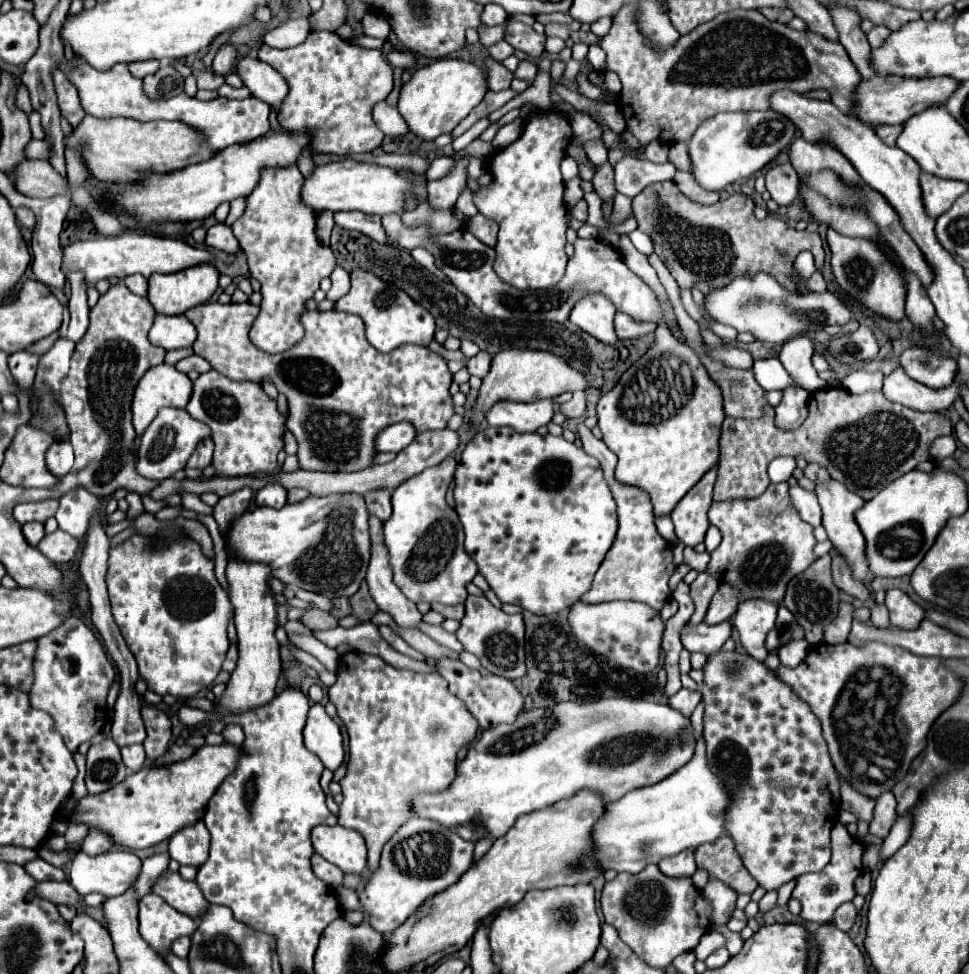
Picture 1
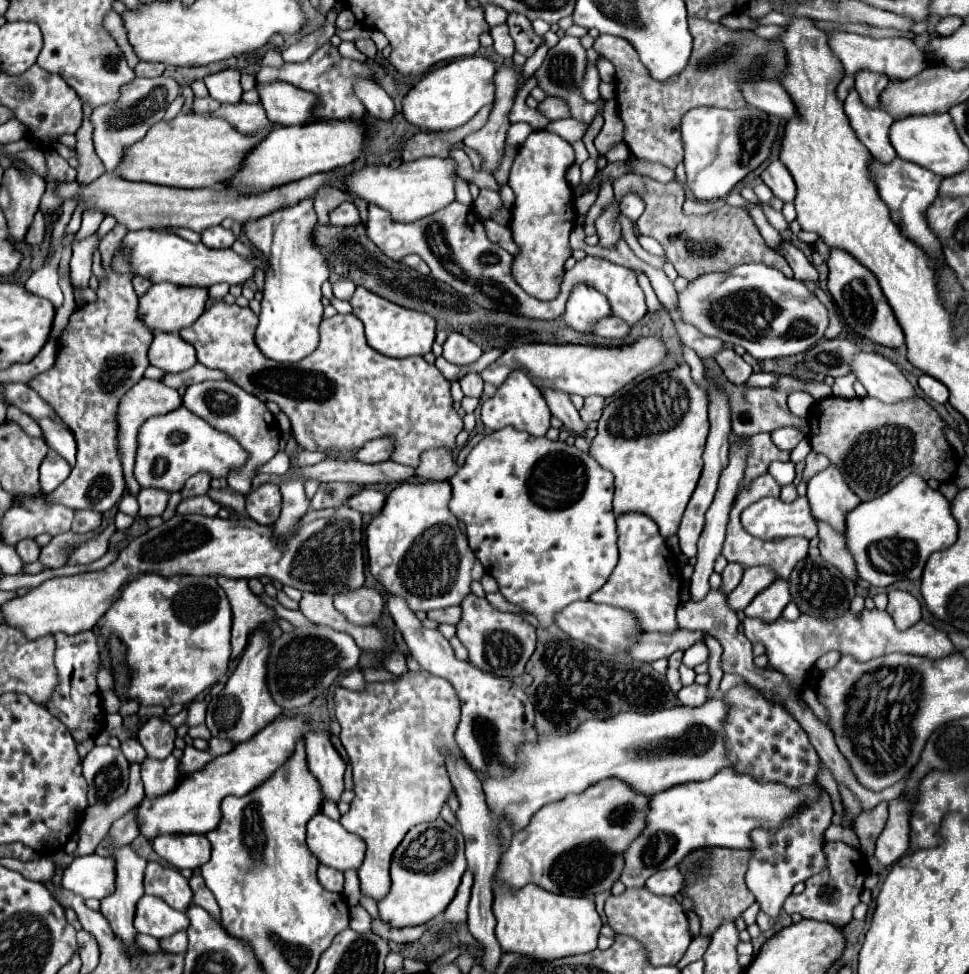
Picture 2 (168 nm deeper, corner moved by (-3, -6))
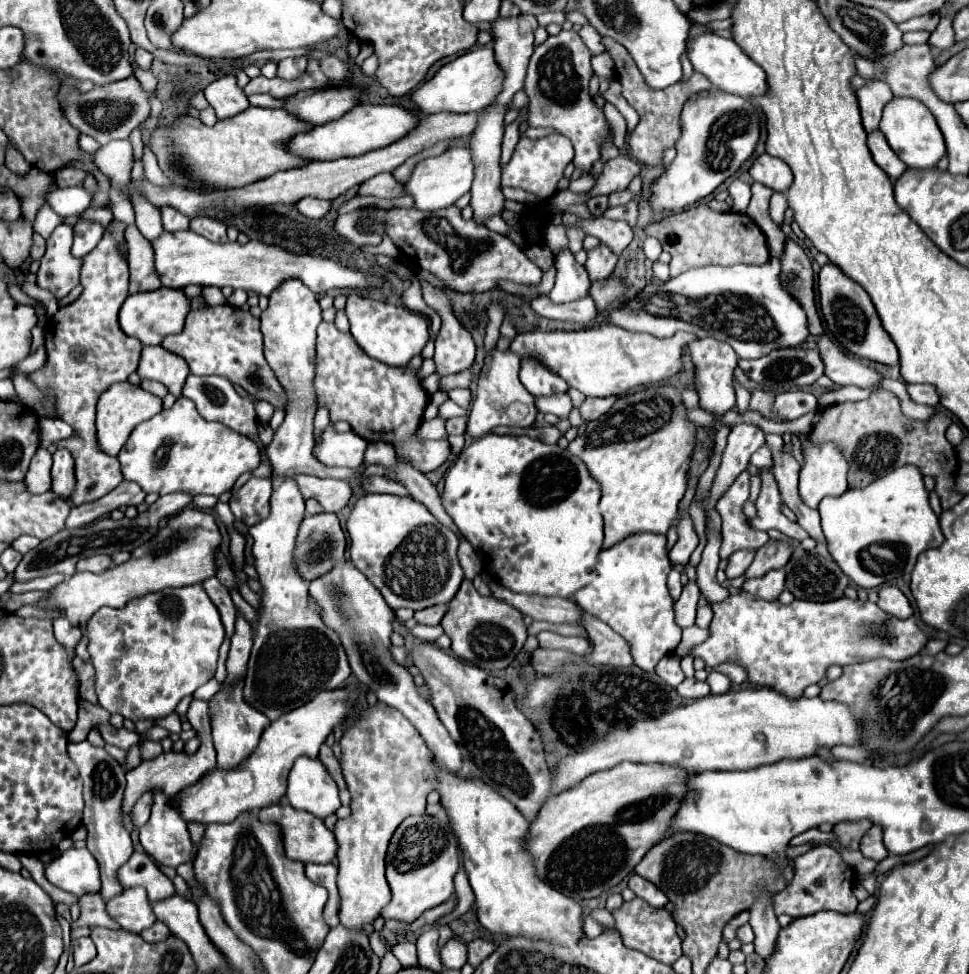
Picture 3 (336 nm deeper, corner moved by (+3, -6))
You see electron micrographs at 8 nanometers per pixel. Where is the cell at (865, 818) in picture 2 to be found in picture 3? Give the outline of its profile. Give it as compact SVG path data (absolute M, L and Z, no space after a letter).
M857 820L857 822L839 822L833 832L837 834L837 840L851 850L859 850L859 840L863 834L871 828L871 820Z

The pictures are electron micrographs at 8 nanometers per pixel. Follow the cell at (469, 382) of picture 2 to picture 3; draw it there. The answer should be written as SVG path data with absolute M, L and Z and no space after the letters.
M453 388L453 390L449 390L449 398L453 402L457 402L459 406L469 408L469 404L471 404L471 390L469 388Z

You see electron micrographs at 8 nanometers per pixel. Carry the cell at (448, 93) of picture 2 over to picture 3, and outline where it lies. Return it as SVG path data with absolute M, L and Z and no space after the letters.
M479 46L469 50L467 54L455 58L453 62L445 64L431 80L423 82L413 92L413 102L423 114L435 114L435 112L455 112L455 114L467 114L467 112L479 112L485 106L489 106L495 96L501 92L503 72L499 70L493 50Z

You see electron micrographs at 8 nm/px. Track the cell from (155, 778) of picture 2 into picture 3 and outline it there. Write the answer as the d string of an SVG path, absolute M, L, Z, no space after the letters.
M149 790L149 792L145 792L145 794L137 800L137 804L133 806L133 814L131 814L131 818L133 818L133 822L137 824L137 828L141 828L141 826L149 820L151 804L153 804L153 792Z

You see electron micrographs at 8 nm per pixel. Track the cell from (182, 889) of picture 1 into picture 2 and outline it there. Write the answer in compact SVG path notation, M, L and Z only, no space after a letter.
M157 862L147 864L143 886L145 886L145 894L159 896L171 908L181 910L181 912L185 912L189 908L191 898L193 898L187 878L183 878L179 870L165 868Z

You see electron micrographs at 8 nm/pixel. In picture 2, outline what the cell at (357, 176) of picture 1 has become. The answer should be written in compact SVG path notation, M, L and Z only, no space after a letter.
M421 158L409 164L401 164L399 168L389 168L383 164L371 164L355 170L347 180L347 192L363 198L365 202L381 204L381 208L389 210L393 220L413 222L425 218L455 200L455 178L457 166L451 158Z

